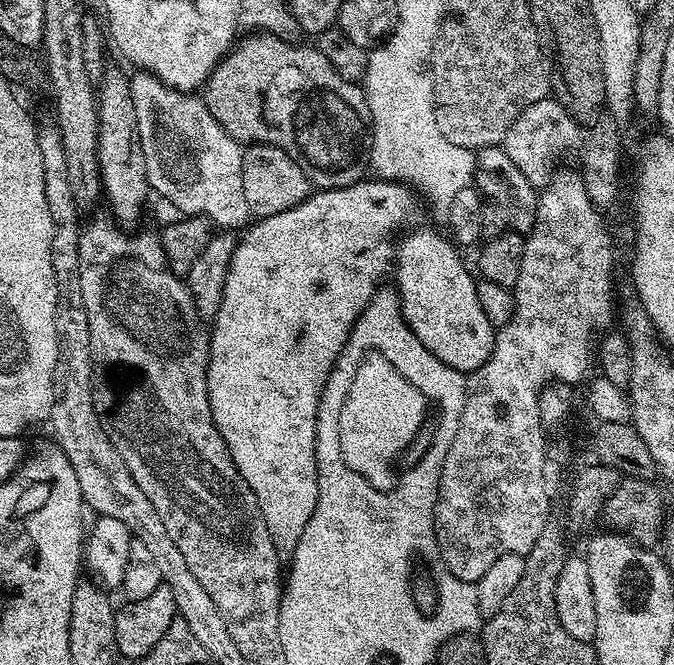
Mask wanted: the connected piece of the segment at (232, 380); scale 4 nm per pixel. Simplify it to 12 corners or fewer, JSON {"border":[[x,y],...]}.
{"border":[[413,189],[313,191],[239,237],[208,401],[281,561],[318,502],[320,395],[396,260],[470,374],[497,329]]}

